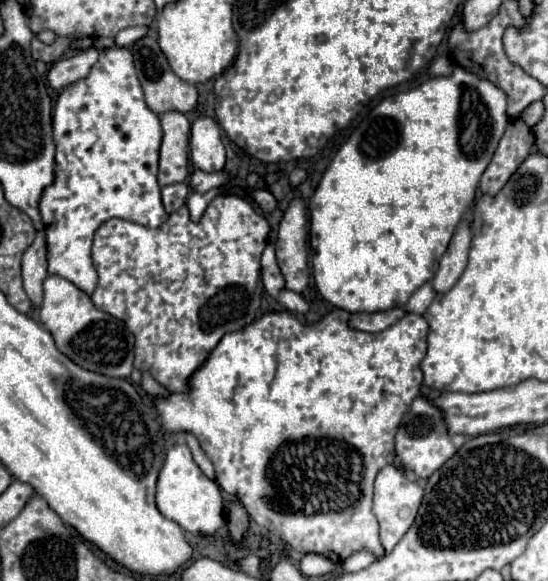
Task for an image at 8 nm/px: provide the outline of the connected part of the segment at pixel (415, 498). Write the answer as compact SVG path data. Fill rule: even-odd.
M387 465L379 471L377 479L375 479L375 497L373 497L373 513L379 519L381 525L381 541L387 553L391 553L391 549L401 541L401 537L409 531L409 527L415 521L417 509L421 505L423 499L423 489L415 483L409 481L401 469L397 469L395 465Z

